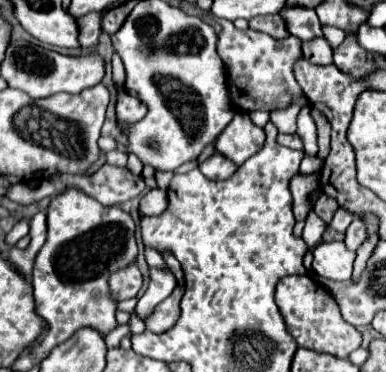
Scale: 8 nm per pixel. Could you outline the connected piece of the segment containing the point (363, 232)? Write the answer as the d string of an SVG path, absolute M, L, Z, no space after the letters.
M353 220L351 226L347 228L347 234L345 234L345 246L349 250L357 252L365 240L367 240L367 228L365 228L365 224L359 222L359 220Z

